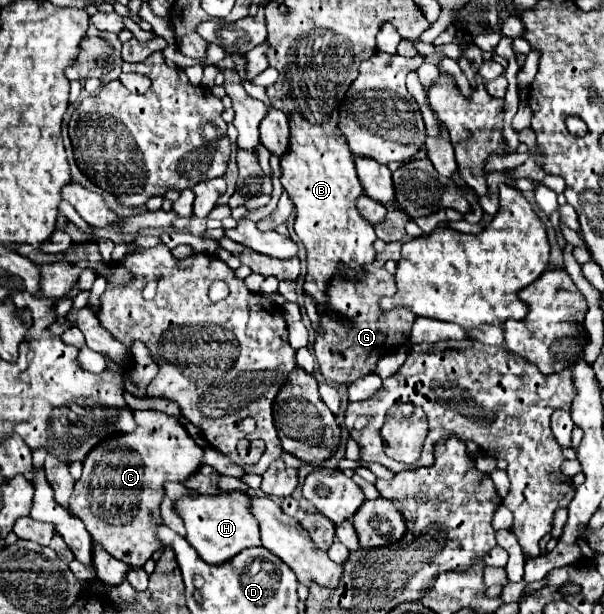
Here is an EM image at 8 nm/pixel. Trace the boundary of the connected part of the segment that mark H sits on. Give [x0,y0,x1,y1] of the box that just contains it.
[175,490,261,564]

